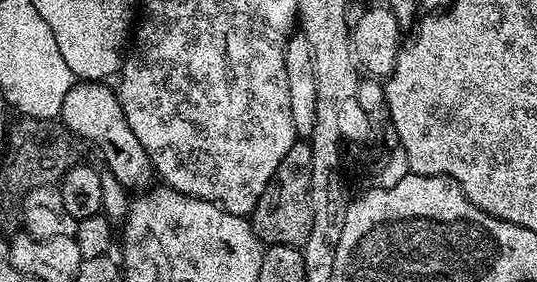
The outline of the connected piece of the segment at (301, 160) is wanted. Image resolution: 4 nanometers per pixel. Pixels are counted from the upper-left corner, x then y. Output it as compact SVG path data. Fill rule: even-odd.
M305 141L293 143L283 161L279 161L279 169L275 169L267 189L263 189L261 200L251 216L253 231L261 238L262 244L304 248L307 237L311 237L313 224L312 168L311 149Z

